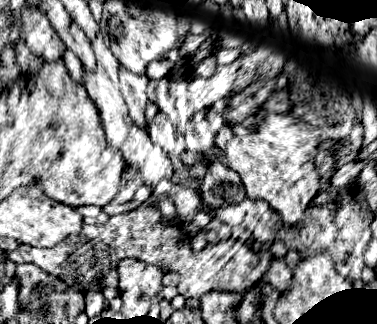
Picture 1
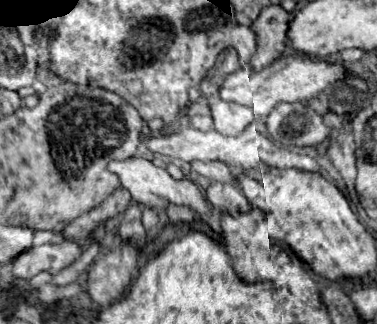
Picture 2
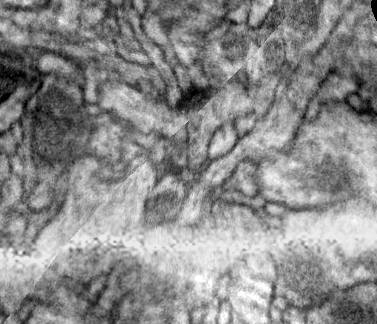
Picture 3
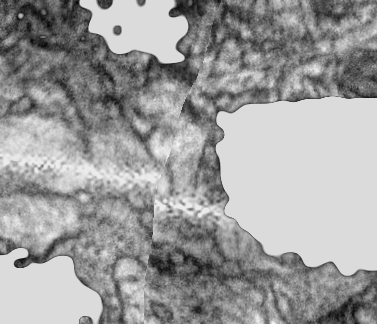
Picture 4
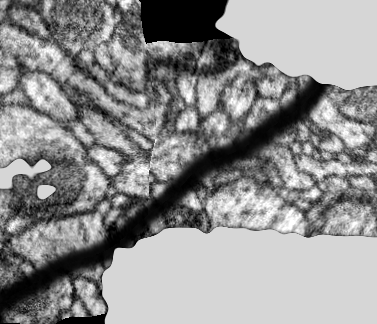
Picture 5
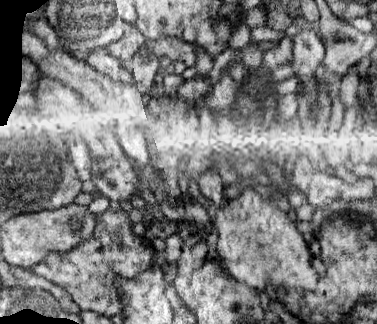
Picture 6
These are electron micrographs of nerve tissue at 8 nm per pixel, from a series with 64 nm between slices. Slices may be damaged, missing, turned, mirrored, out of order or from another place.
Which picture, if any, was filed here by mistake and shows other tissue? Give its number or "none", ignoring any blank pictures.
2

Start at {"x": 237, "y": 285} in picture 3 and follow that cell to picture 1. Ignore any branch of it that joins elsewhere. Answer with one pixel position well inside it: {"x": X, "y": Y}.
{"x": 138, "y": 281}

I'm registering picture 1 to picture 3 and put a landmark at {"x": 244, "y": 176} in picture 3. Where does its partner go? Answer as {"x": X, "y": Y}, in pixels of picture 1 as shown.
{"x": 129, "y": 187}

